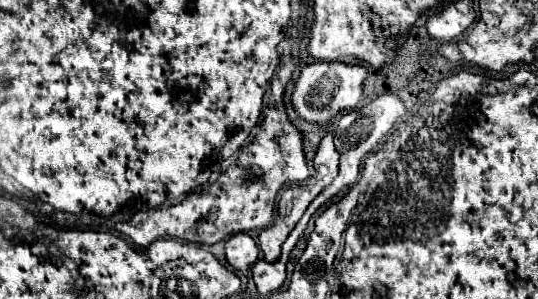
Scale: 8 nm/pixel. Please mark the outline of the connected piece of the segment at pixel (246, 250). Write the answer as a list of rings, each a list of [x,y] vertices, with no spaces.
[[[248,233],[230,237],[230,241],[226,241],[226,261],[236,271],[248,271],[258,261],[256,241]]]

